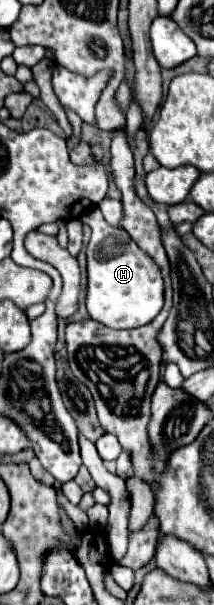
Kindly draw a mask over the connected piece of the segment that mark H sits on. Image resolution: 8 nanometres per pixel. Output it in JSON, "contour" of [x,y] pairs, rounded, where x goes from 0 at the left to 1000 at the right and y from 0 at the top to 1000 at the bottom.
{"contour":[[[453,342],[397,349],[379,365],[435,379],[435,388],[407,405],[407,491],[397,507],[435,531],[519,540],[519,544],[631,544],[687,537],[734,524],[762,507],[762,458],[724,431],[593,388],[584,379],[509,372]]]}

